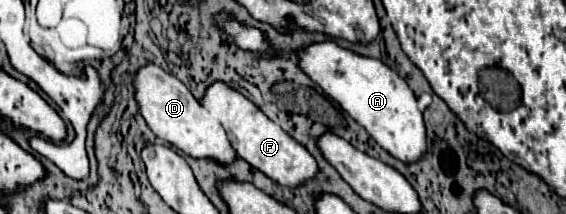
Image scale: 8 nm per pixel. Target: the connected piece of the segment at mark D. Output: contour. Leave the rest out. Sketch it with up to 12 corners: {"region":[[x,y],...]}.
{"region":[[138,70],[140,114],[192,158],[236,160],[228,132],[178,78]]}

